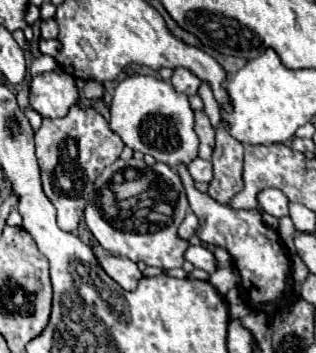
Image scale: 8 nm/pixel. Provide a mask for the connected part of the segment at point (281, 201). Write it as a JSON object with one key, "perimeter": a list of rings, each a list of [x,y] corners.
{"perimeter":[[[268,188],[268,190],[258,192],[258,204],[264,212],[268,212],[276,218],[282,218],[288,214],[288,198],[276,188]]]}

